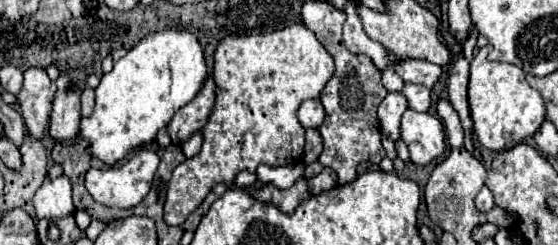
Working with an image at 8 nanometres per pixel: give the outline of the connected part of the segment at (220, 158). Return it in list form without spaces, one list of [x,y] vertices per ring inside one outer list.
[[[293,24],[283,30],[271,34],[253,34],[253,36],[227,36],[217,44],[213,64],[213,80],[215,80],[215,106],[201,130],[203,146],[201,152],[173,170],[167,188],[165,212],[163,218],[171,226],[181,226],[185,218],[205,200],[211,188],[219,182],[231,186],[235,176],[241,170],[255,172],[259,164],[269,166],[287,166],[299,164],[305,146],[305,128],[297,120],[297,110],[301,102],[309,98],[319,98],[323,86],[333,76],[335,64],[317,36],[305,24]]]

